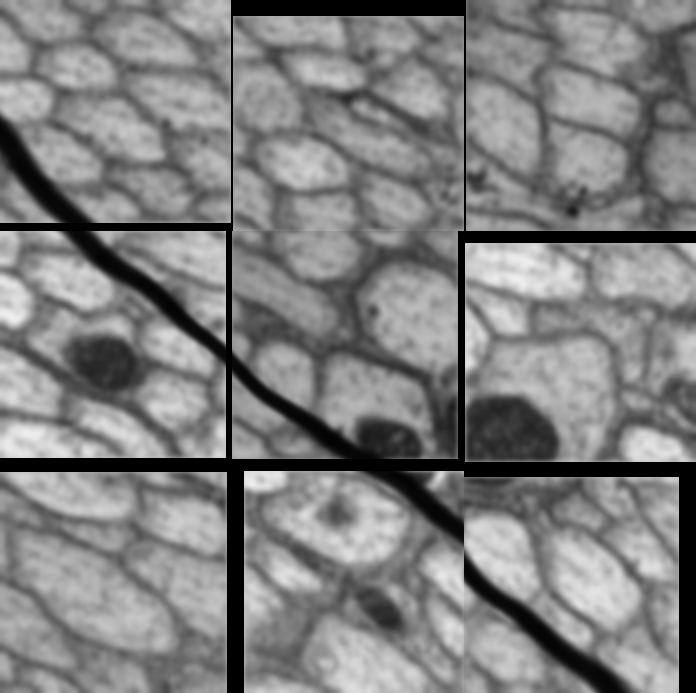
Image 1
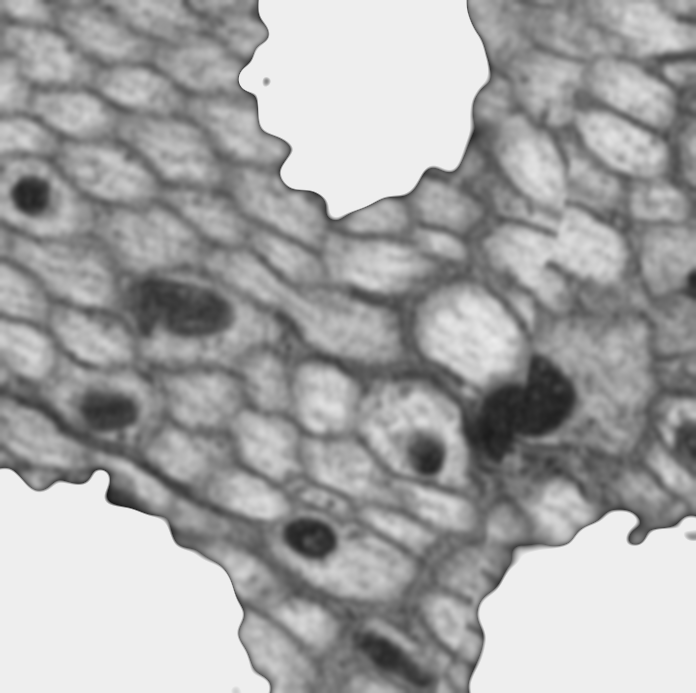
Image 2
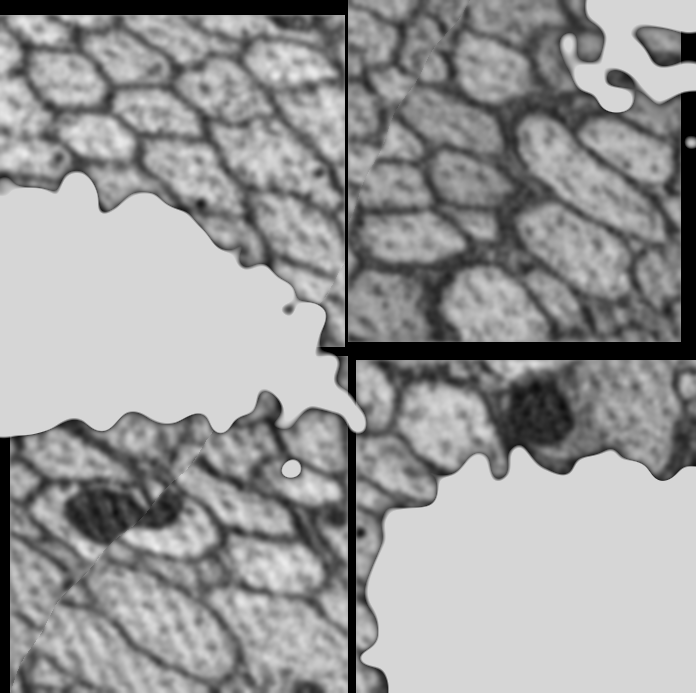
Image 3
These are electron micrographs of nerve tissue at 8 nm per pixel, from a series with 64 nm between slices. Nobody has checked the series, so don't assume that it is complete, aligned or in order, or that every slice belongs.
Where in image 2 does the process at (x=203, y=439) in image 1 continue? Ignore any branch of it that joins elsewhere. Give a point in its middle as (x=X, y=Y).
(x=239, y=491)

